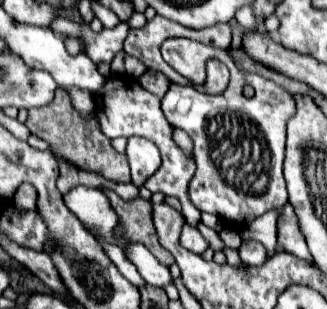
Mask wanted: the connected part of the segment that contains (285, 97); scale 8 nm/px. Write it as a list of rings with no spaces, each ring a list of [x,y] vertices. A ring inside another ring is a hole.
[[[228,50],[216,52],[224,52],[224,62],[230,68],[228,92],[208,96],[192,86],[170,84],[162,98],[162,112],[172,126],[188,132],[194,142],[194,162],[198,168],[188,184],[192,204],[200,212],[212,212],[228,222],[236,222],[234,226],[244,226],[268,210],[282,208],[288,200],[282,160],[286,122],[294,114],[294,100],[274,82],[240,72],[232,56],[226,54]],[[244,84],[254,86],[256,94],[252,98],[242,94]]]

